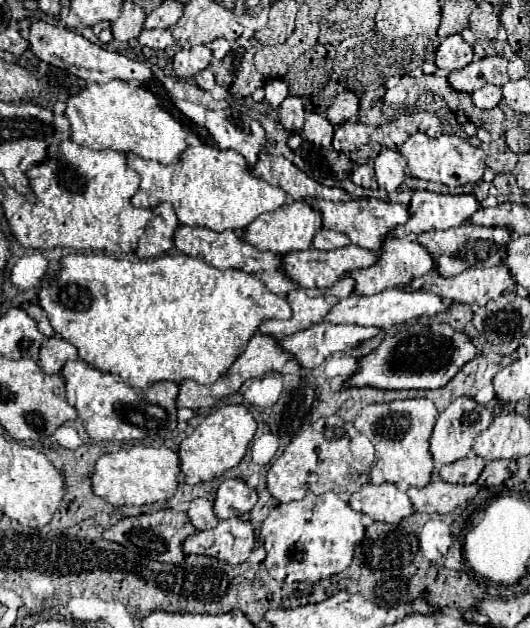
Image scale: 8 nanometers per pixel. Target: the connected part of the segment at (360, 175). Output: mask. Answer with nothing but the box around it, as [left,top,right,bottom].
[352,164,374,188]

